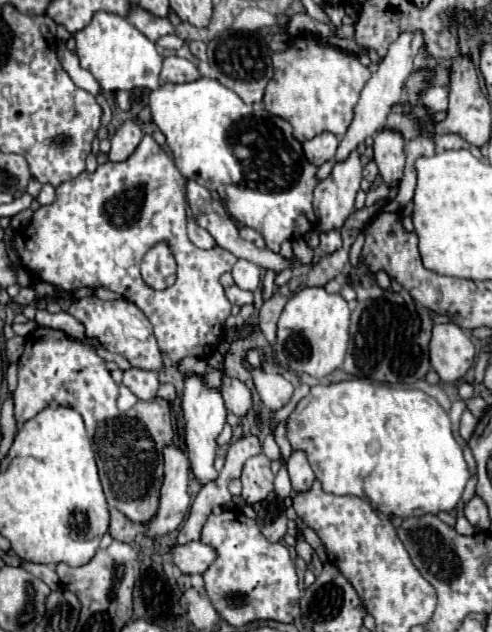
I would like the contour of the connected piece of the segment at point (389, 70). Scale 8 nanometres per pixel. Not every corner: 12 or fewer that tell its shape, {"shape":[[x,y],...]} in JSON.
{"shape":[[422,31],[390,43],[338,145],[344,161],[404,97]]}

